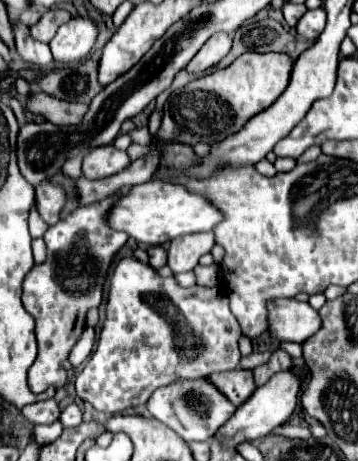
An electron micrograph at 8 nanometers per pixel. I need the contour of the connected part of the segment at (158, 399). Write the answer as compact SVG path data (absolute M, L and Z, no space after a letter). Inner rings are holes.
M186 379L186 381L172 381L170 385L158 387L146 403L150 415L170 429L174 429L186 443L190 441L208 441L214 433L232 417L236 407L210 379Z

